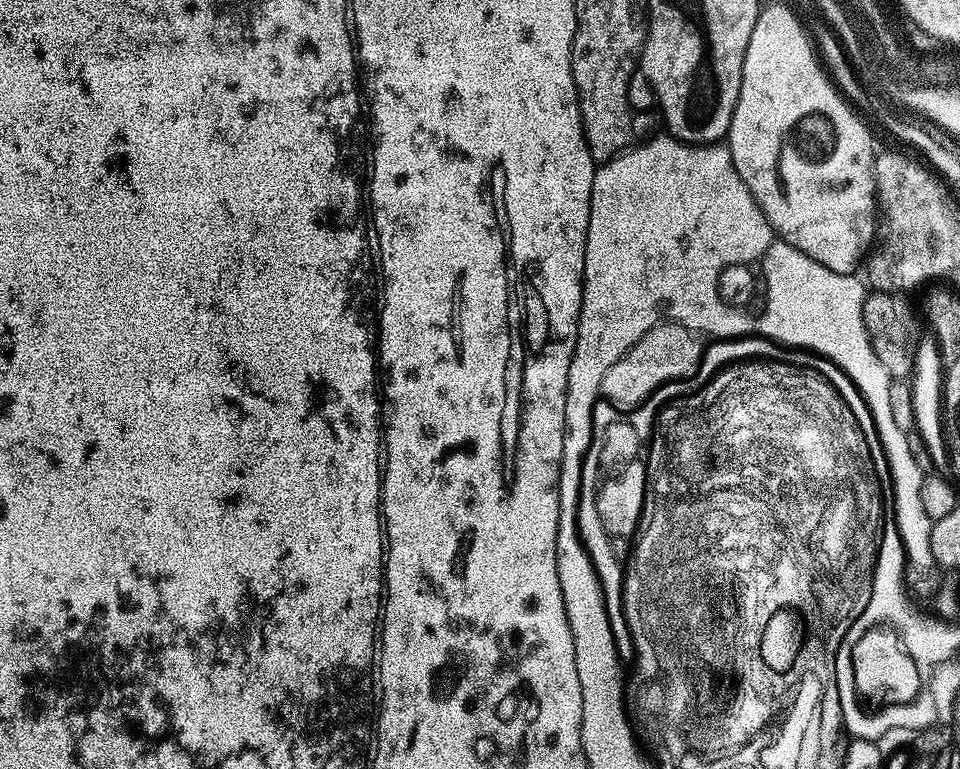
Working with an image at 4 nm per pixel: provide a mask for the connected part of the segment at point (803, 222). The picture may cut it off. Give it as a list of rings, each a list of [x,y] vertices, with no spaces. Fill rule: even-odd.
[[[784,4],[761,7],[760,16],[754,22],[726,147],[732,155],[734,170],[738,170],[762,214],[766,214],[773,233],[794,246],[794,250],[802,250],[802,254],[826,266],[826,270],[851,276],[859,264],[861,267],[876,239],[878,205],[874,166],[877,153],[872,152],[872,136],[867,126],[822,67],[801,17],[789,8]]]

